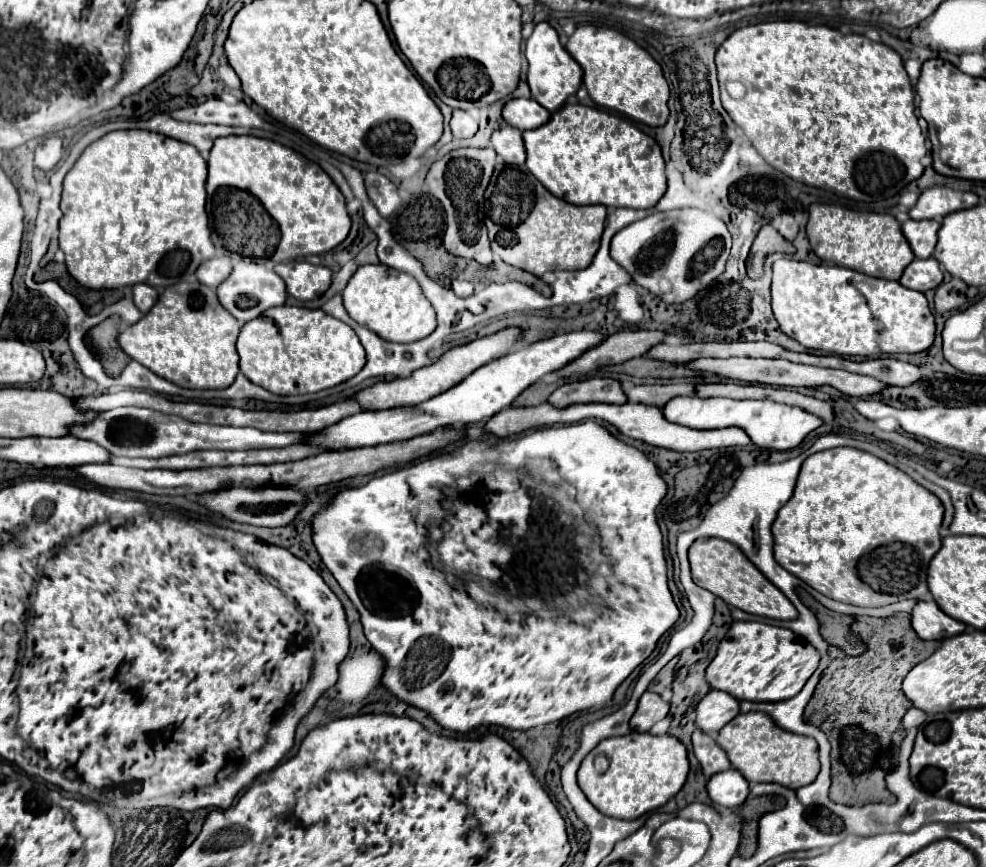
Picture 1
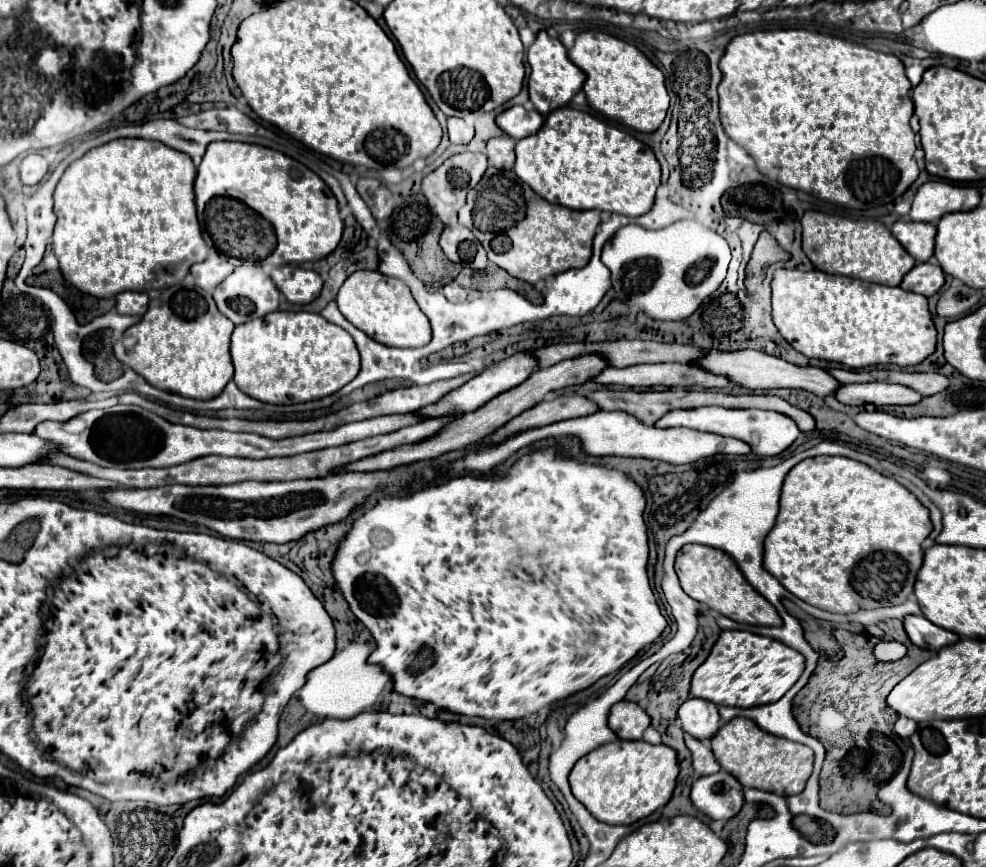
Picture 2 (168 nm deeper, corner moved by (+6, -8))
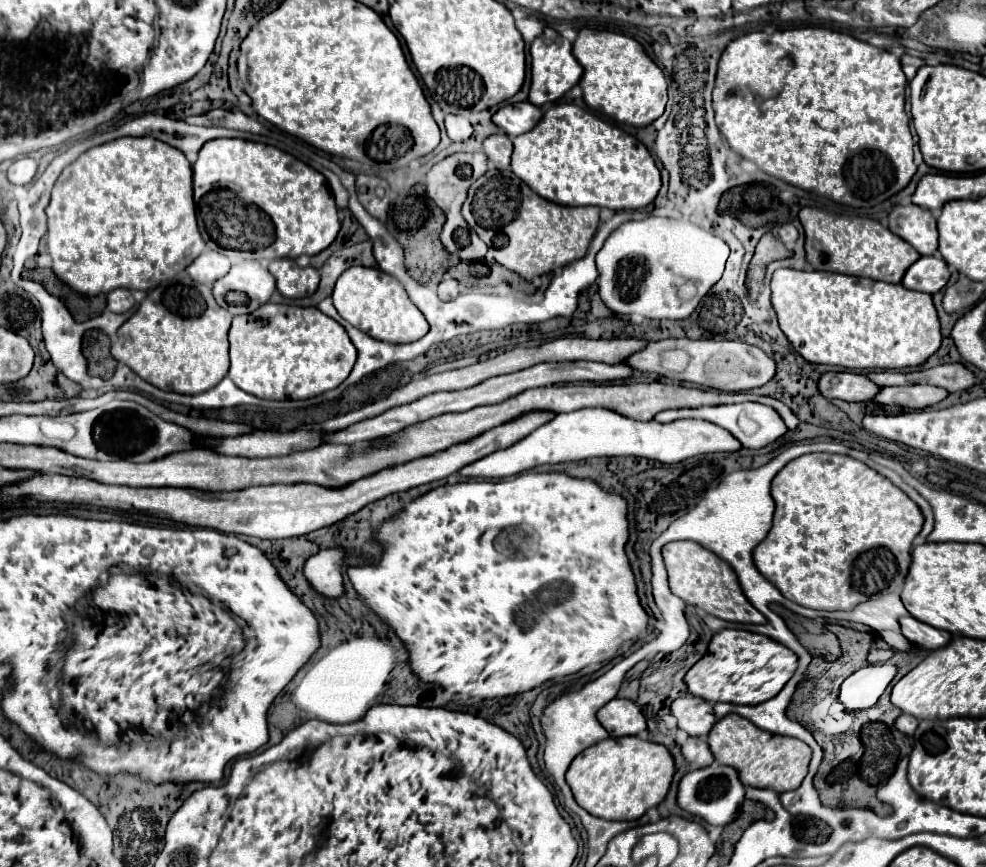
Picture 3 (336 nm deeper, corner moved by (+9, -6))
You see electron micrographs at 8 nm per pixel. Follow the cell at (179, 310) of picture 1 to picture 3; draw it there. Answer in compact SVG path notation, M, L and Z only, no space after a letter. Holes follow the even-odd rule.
M183 271L181 275L161 283L159 287L147 293L145 301L137 307L137 311L119 327L119 339L117 343L111 345L111 355L159 389L197 395L213 389L227 375L229 369L227 331L231 325L231 317L233 315L229 315L229 311L215 303L209 285L189 279L189 275Z

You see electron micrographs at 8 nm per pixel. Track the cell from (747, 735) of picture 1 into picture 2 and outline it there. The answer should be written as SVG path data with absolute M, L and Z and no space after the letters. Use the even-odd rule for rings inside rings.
M738 717L722 725L712 737L712 751L720 767L732 773L742 783L742 787L754 787L782 797L800 793L812 773L814 753L810 747L770 735L750 719Z

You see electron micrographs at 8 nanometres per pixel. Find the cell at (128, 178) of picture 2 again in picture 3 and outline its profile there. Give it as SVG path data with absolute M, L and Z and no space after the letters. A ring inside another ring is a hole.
M121 137L117 141L109 141L105 145L93 147L89 151L85 151L83 155L79 155L79 159L75 163L71 163L69 167L63 169L63 173L59 175L53 191L51 191L51 201L47 205L47 217L49 217L49 231L47 231L47 251L53 259L53 273L67 283L71 289L75 289L77 293L85 295L85 297L95 297L99 293L109 293L113 289L125 287L125 289L143 289L149 291L153 287L157 287L161 281L173 279L179 271L183 271L193 259L197 259L203 249L206 247L199 227L197 225L197 217L195 217L195 203L193 203L193 179L191 179L191 163L187 161L187 157L153 139L153 137Z

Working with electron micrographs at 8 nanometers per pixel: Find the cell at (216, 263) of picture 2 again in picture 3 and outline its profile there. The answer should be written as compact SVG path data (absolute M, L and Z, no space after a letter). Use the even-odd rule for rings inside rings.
M201 232L206 242L206 249L189 267L187 273L197 283L215 283L223 277L231 267L248 258L248 253L230 250L217 245L207 232Z

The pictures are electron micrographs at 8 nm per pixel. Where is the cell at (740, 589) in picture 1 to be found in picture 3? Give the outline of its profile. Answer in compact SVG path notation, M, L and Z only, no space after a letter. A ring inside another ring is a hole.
M673 541L663 547L663 559L669 573L669 587L673 595L681 597L687 605L699 607L705 613L725 621L765 623L765 617L745 599L735 577L735 571L715 553L707 551L695 541Z

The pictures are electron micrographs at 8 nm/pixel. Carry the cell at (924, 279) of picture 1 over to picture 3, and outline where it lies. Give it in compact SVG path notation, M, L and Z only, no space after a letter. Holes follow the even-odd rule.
M921 257L907 269L903 285L907 289L917 289L933 295L947 285L949 277L949 265L941 257Z

